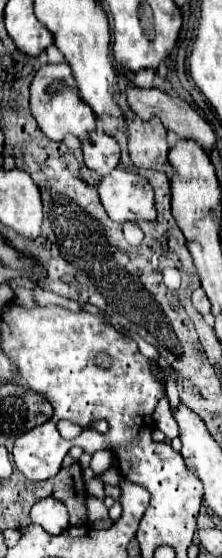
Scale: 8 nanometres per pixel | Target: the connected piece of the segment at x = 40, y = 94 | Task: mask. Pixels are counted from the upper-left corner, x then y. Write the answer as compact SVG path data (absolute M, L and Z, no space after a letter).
M67 62L61 64L45 64L37 70L31 82L31 112L49 140L61 142L67 134L81 136L95 130L95 116L89 104L81 102L77 96L77 82L71 74L71 66Z

